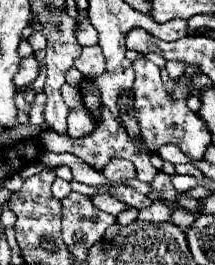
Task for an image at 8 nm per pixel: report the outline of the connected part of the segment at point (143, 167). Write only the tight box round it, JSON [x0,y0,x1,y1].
[39,104,157,184]

